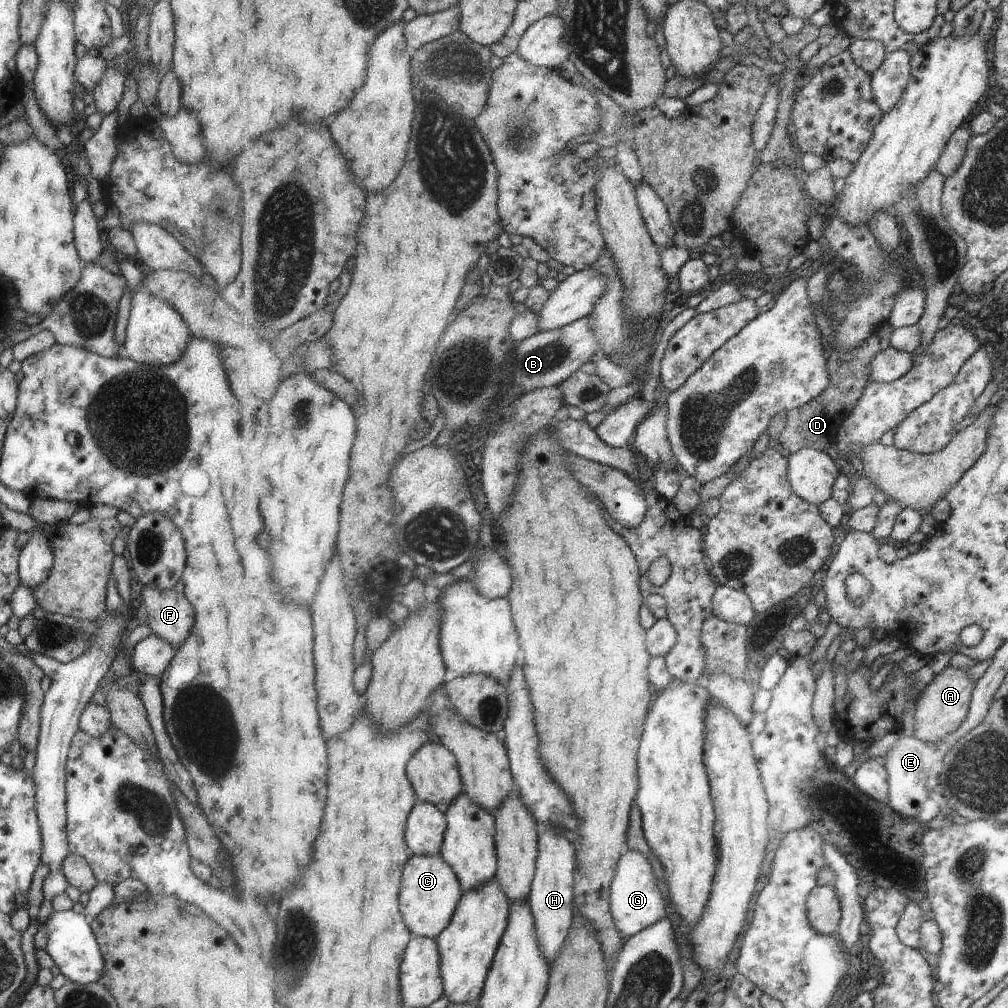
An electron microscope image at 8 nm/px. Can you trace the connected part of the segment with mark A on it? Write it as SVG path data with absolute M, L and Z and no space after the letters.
M946 666L933 680L933 684L924 690L918 703L917 736L928 743L934 743L950 732L955 732L968 718L977 681L969 674L968 668Z

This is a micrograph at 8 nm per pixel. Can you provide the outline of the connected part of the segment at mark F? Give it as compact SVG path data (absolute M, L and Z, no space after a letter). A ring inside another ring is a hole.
M143 585L139 602L143 602L151 634L166 640L176 648L184 641L194 623L194 608L184 593L172 588L158 589Z

